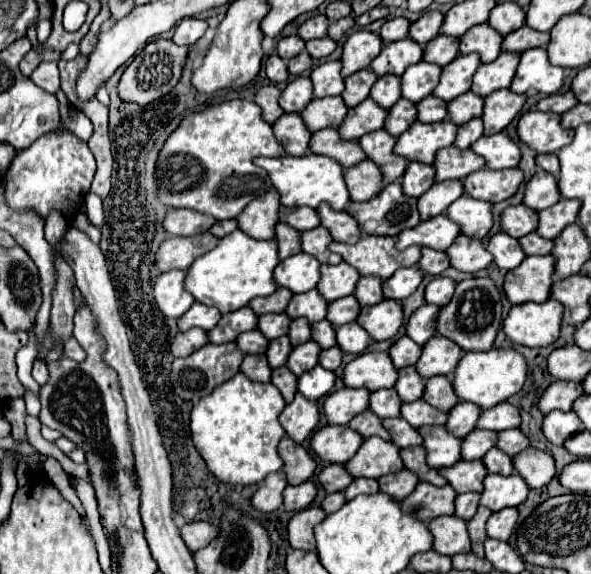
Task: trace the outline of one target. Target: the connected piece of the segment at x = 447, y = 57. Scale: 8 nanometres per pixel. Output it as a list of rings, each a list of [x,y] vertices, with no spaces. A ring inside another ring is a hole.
[[[438,35],[424,47],[424,61],[440,67],[452,63],[460,55],[460,39],[450,35]]]

